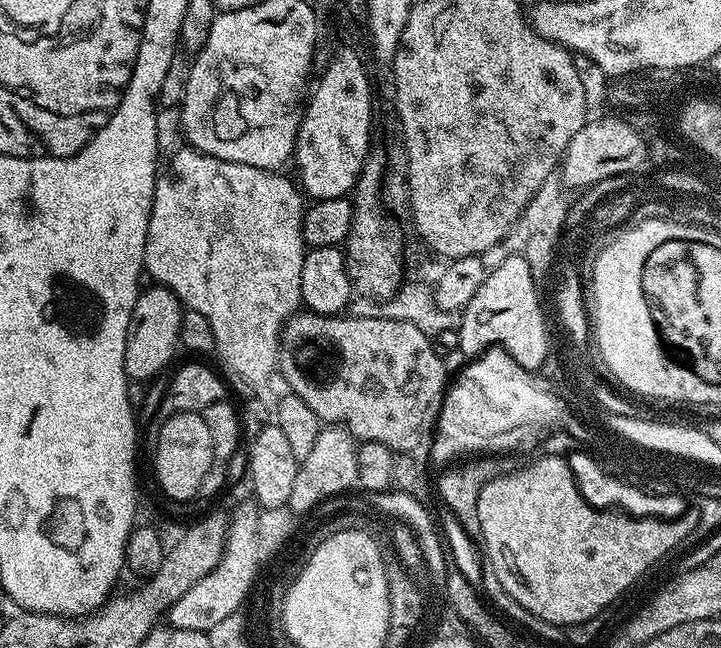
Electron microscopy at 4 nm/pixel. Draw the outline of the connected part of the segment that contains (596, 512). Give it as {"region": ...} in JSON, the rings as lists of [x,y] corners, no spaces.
{"region":[[[544,454],[541,457],[541,460],[536,460],[533,464],[526,465],[525,468],[524,465],[517,467],[515,472],[508,472],[505,476],[494,478],[494,482],[488,482],[486,486],[482,486],[482,494],[478,494],[478,522],[482,526],[482,552],[486,557],[486,564],[491,575],[496,576],[498,582],[502,582],[504,595],[514,598],[514,602],[518,602],[526,610],[530,610],[530,614],[534,614],[551,624],[561,626],[586,622],[590,618],[601,615],[605,611],[603,608],[610,607],[647,568],[654,567],[667,552],[672,552],[680,543],[685,543],[688,540],[690,530],[696,525],[696,512],[693,507],[688,506],[680,517],[652,519],[650,517],[639,518],[638,516],[621,514],[616,510],[595,508],[590,502],[586,502],[586,498],[580,493],[575,478],[572,476],[571,468],[564,456]]]}

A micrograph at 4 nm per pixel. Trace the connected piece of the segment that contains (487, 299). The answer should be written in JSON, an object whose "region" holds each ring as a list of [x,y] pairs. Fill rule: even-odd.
{"region":[[[521,256],[503,257],[504,261],[487,273],[477,293],[462,309],[458,320],[460,333],[459,355],[475,358],[481,352],[493,347],[504,348],[523,368],[540,370],[549,353],[547,327],[542,326],[538,316],[544,310],[538,282],[530,274],[526,258]]]}

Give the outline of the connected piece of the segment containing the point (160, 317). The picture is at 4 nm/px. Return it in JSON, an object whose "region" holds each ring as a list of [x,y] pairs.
{"region":[[[159,286],[151,287],[145,287],[140,297],[136,299],[132,326],[128,329],[124,373],[128,375],[129,380],[151,382],[171,362],[172,355],[178,352],[181,302],[170,289]]]}

